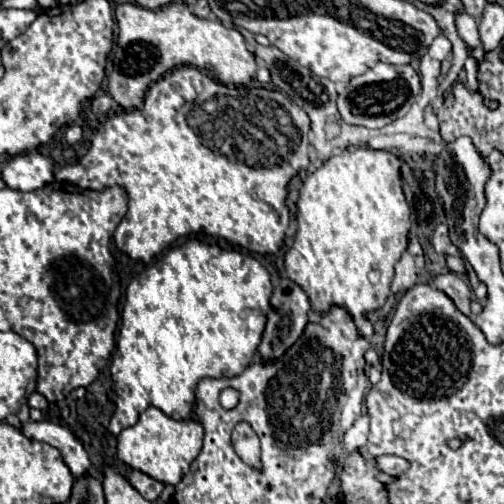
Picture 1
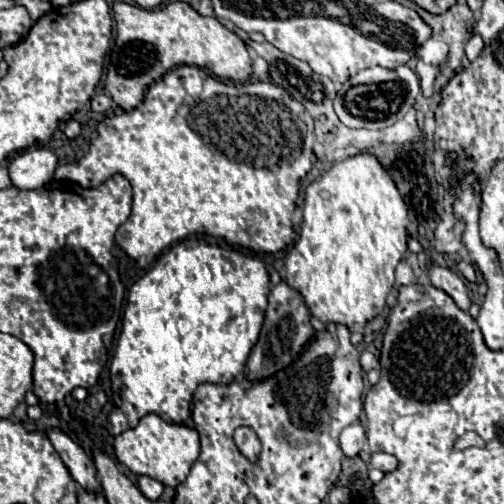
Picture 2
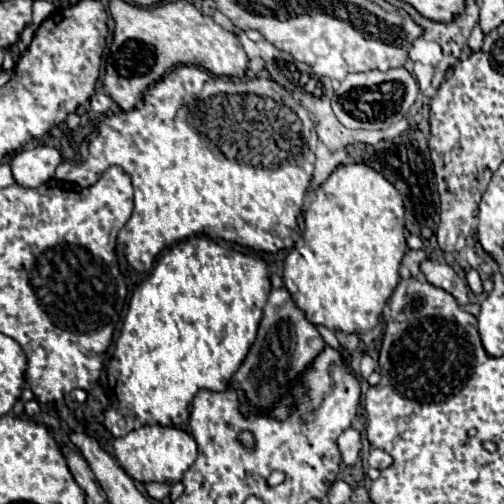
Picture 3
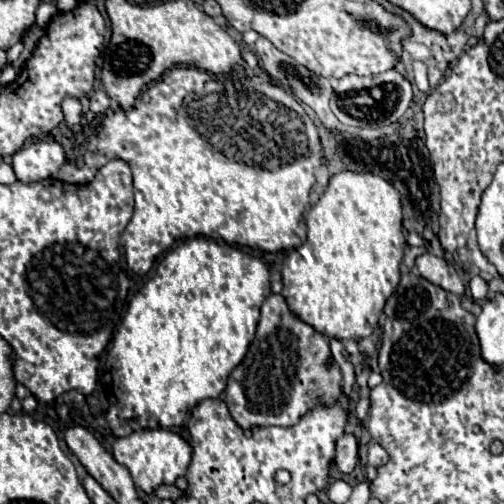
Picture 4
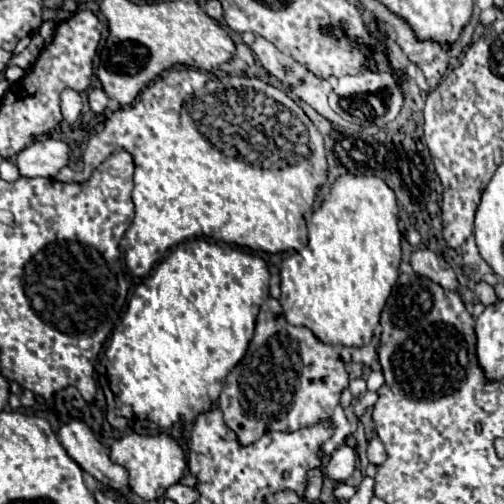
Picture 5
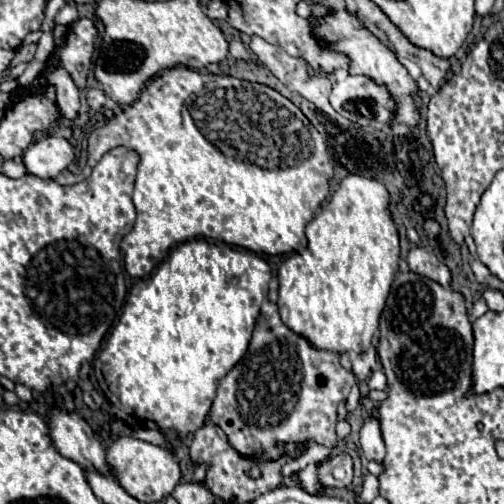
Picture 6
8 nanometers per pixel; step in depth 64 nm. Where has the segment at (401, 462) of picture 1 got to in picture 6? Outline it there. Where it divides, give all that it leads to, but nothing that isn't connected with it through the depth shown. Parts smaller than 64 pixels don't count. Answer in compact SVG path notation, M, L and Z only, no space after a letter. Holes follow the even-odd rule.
M368 414L368 418L364 420L364 424L360 428L360 446L362 446L362 452L368 460L384 460L386 446L382 440L380 422L372 414Z

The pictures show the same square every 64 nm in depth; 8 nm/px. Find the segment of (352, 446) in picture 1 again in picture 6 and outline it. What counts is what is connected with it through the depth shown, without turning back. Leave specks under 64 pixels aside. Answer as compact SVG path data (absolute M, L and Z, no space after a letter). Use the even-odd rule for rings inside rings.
M334 454L318 466L320 486L350 488L353 478L353 460L348 454Z

